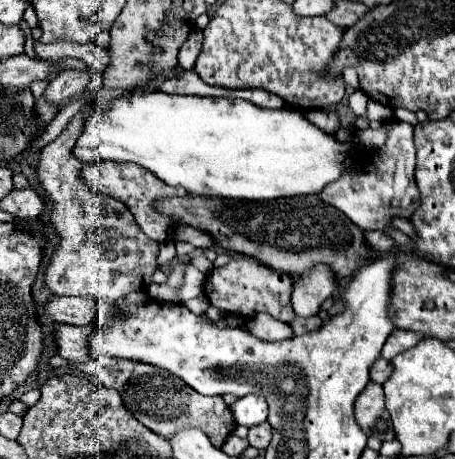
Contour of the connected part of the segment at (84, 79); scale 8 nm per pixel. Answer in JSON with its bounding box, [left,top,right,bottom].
[45,69,91,103]

